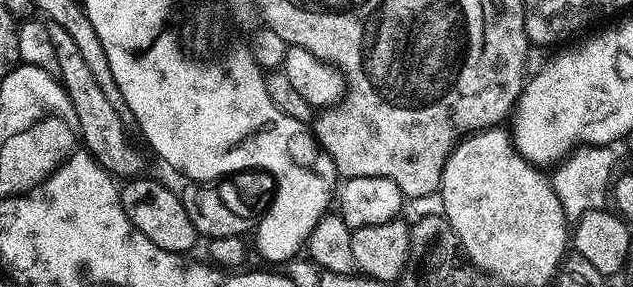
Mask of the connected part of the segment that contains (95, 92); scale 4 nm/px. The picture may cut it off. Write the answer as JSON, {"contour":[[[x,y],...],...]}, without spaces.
{"contour":[[[52,23],[47,24],[47,32],[51,34],[51,44],[55,47],[55,59],[59,63],[56,76],[75,107],[75,115],[79,119],[79,133],[85,148],[108,173],[121,179],[132,179],[138,176],[142,172],[141,157],[129,146],[129,137],[125,134],[126,122],[117,114],[117,109],[111,107],[111,99],[103,95],[103,87],[95,83],[95,75],[91,75],[91,71],[87,68],[87,62],[79,52],[75,39],[71,39],[70,33],[63,31],[63,27]]]}

